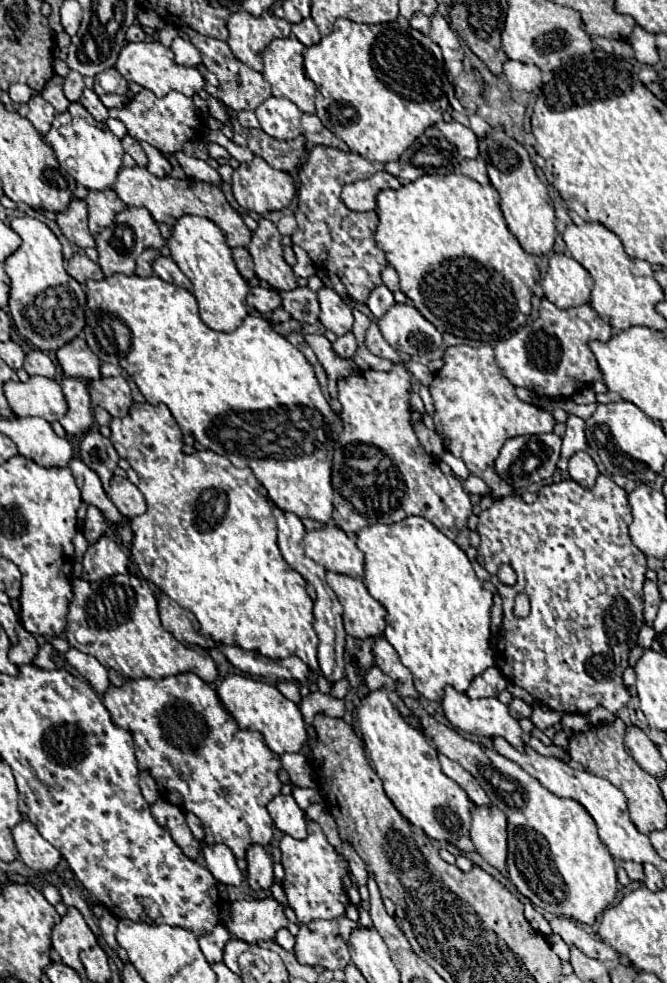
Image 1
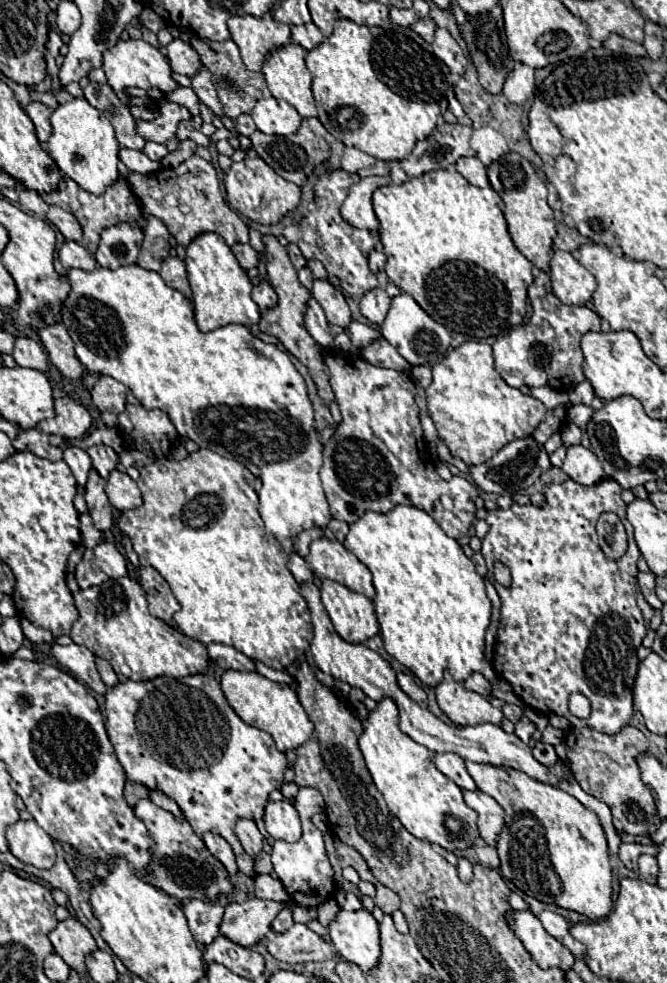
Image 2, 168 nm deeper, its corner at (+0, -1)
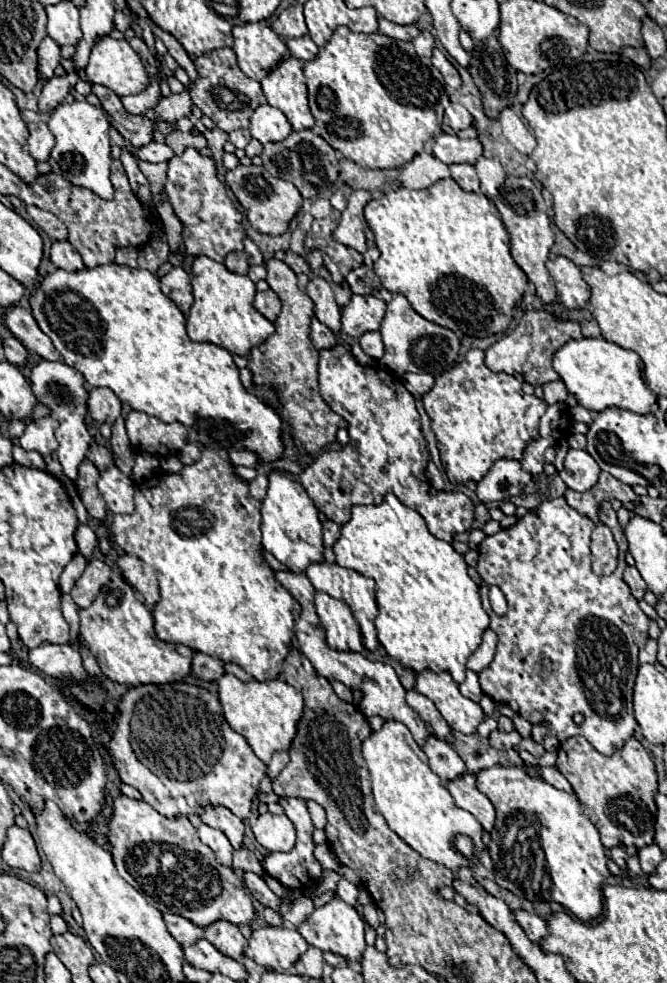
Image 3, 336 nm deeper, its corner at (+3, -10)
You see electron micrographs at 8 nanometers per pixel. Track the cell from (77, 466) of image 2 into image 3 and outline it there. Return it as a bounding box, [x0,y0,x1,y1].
[30,360,90,482]

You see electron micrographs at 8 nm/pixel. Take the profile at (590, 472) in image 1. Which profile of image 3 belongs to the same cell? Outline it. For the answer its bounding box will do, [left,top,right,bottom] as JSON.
[560,450,600,492]

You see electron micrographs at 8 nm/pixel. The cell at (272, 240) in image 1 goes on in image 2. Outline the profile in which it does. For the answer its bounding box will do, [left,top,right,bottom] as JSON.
[259,235,333,405]

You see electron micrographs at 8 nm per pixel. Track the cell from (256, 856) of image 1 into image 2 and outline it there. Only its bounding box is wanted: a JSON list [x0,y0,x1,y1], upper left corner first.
[235,819,263,855]

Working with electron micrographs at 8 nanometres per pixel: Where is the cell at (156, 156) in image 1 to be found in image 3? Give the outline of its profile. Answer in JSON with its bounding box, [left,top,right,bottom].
[138,140,174,164]

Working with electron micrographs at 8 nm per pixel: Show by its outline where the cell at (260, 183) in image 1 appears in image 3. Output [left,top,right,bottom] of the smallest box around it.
[226,164,302,236]

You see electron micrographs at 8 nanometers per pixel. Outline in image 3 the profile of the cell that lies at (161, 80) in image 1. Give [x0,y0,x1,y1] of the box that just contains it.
[84,36,150,98]

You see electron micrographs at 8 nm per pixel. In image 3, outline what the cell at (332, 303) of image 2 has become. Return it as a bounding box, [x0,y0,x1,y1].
[306,276,342,332]

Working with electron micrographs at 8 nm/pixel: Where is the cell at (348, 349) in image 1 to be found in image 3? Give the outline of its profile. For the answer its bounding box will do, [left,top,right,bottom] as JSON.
[360,332,384,358]

